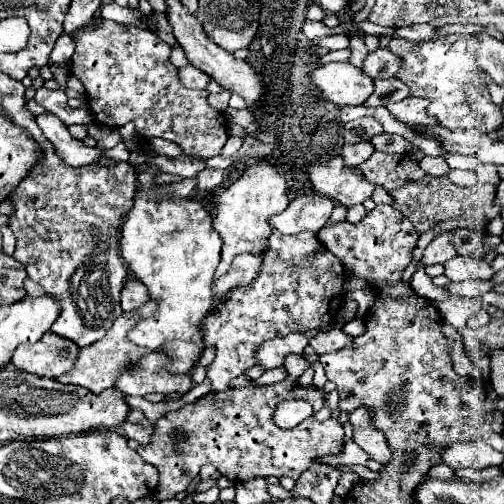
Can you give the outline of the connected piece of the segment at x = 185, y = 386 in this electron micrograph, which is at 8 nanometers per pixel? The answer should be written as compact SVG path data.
M150 353L142 357L130 371L120 375L116 381L116 389L124 395L150 395L150 393L188 393L194 387L190 371L186 373L172 373L168 365L172 359L164 353Z

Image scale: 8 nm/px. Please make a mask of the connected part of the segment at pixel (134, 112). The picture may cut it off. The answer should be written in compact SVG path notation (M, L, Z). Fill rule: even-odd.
M102 19L98 25L84 25L72 33L76 51L70 59L70 75L78 77L88 95L88 107L94 113L96 123L106 127L122 127L128 121L136 123L136 131L142 137L164 137L176 141L186 155L214 157L220 153L228 139L228 131L222 125L222 115L208 105L208 91L186 89L178 79L178 69L170 63L172 47L164 43L152 29L138 29Z

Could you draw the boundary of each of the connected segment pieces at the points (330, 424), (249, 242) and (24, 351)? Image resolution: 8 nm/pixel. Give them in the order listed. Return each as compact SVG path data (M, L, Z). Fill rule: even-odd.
M288 355L284 367L288 371L286 381L262 387L254 385L246 389L228 389L222 393L212 391L206 397L184 405L174 413L168 413L154 423L156 431L152 435L152 443L138 447L136 451L160 473L160 487L156 487L156 497L160 501L172 499L176 493L186 491L190 481L204 465L214 465L234 483L268 475L298 479L322 457L342 453L344 429L334 417L320 423L314 415L310 415L294 429L280 429L274 423L274 411L278 403L286 399L302 399L310 403L314 411L318 411L324 397L322 389L306 391L296 383L296 379L310 367L304 355Z
M270 165L250 167L234 185L230 185L218 199L218 215L214 219L214 229L220 233L224 247L222 259L216 269L216 277L228 273L232 259L240 253L262 253L268 247L268 235L272 227L268 219L272 215L282 213L288 207L286 199L286 181L280 173L276 173Z
M48 331L40 341L20 345L12 355L12 365L26 373L56 379L74 367L78 353L80 347L76 343Z

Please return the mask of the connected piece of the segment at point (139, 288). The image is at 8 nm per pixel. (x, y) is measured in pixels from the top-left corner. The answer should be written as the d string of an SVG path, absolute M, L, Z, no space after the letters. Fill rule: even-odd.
M130 279L130 281L128 281L128 287L124 287L124 295L122 295L122 299L120 299L122 309L124 309L124 311L136 311L136 309L140 309L146 301L148 301L148 289L146 289L140 281Z

